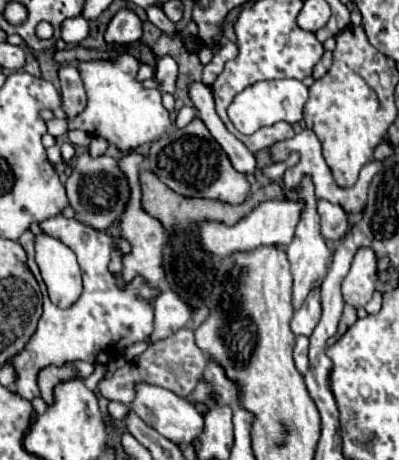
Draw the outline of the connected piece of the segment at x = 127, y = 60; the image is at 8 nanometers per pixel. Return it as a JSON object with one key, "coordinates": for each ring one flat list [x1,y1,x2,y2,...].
{"coordinates":[[119,53,115,59,79,61,79,73,87,91,87,107,81,115,69,119,69,129,81,129,91,137,103,137,115,145,121,153,135,151,139,145,153,143,163,137,171,119,161,103,161,91,145,89,137,81,137,71,141,63,129,53]]}

